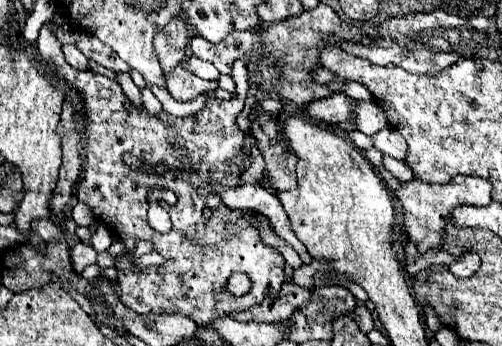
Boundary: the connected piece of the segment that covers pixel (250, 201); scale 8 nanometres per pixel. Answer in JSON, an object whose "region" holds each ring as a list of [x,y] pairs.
{"region":[[[214,184],[214,188],[228,208],[250,208],[268,216],[276,234],[280,234],[296,252],[300,252],[300,246],[304,244],[292,234],[292,228],[288,226],[288,216],[284,214],[284,208],[280,206],[276,194],[268,192],[260,184],[242,184],[240,188],[222,188]]]}

